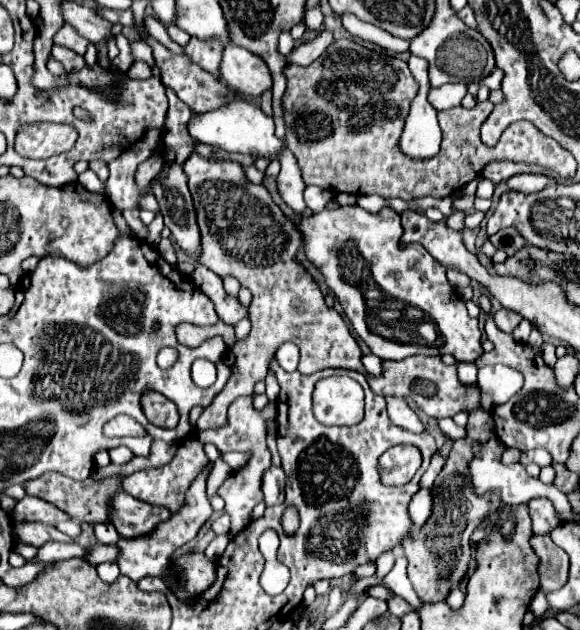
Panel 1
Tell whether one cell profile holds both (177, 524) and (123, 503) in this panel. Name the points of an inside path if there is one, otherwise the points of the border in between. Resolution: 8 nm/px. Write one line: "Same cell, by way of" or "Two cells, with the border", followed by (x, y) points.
Two cells, with the border (122, 539), (144, 538), (144, 535), (151, 535), (156, 530), (156, 527), (159, 527), (163, 522), (168, 522), (168, 519), (172, 517), (172, 514)

